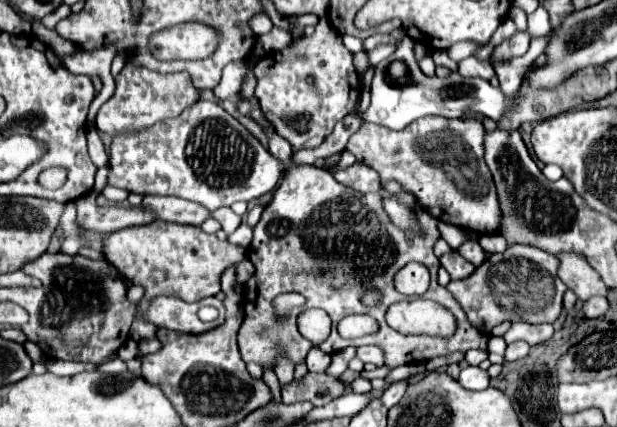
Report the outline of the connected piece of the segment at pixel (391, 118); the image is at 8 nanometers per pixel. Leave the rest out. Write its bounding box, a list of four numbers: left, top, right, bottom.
[362,37,522,129]

